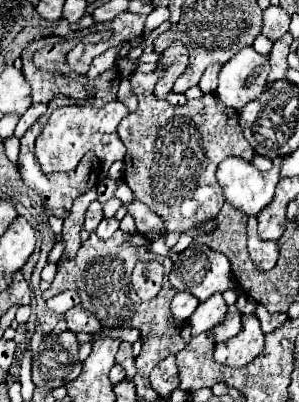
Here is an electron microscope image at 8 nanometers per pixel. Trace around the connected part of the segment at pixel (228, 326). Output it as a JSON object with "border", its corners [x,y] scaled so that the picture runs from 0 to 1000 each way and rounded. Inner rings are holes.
{"border":[[[773,756],[766,776],[759,776],[759,796],[706,821],[712,836],[719,836],[719,851],[739,851],[739,846],[793,836],[793,826],[806,821],[806,786],[813,786],[806,771],[786,756]]]}

